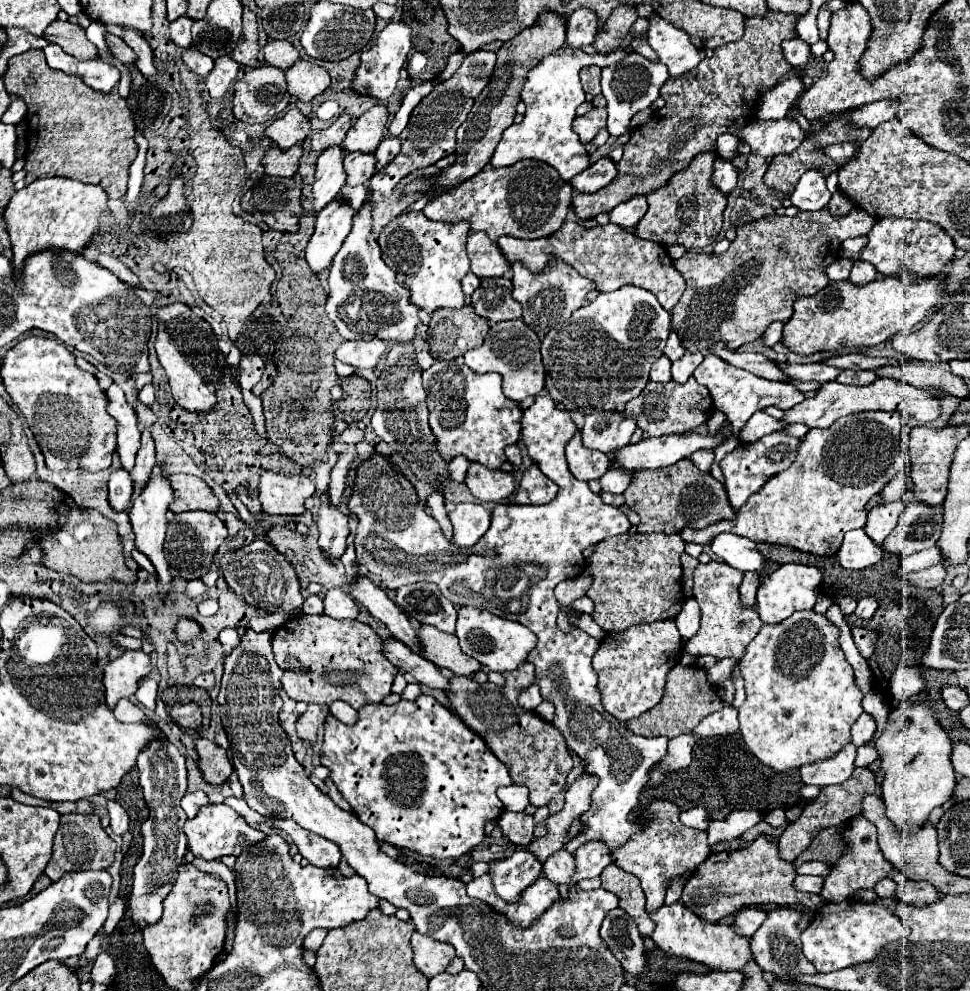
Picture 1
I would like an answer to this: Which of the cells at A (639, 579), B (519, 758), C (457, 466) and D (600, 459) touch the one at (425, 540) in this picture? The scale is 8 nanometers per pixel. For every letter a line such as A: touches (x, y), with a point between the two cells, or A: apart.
A: touches (612, 536)
B: touches (563, 738)
C: apart
D: touches (577, 478)

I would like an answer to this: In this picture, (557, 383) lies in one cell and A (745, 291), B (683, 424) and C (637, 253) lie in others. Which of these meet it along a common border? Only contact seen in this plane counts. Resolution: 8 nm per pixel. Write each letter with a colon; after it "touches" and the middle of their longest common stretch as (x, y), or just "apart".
A: touches (670, 321)
B: touches (634, 398)
C: touches (641, 288)

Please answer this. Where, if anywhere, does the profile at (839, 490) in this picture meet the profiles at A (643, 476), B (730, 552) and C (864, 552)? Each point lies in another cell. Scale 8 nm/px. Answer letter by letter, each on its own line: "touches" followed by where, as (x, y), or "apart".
A: touches (710, 524)
B: touches (733, 534)
C: touches (845, 534)

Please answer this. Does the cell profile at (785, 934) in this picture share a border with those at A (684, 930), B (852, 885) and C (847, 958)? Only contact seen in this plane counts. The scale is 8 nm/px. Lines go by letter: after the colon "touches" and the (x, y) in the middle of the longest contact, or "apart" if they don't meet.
A: touches (750, 949)
B: apart
C: touches (804, 954)

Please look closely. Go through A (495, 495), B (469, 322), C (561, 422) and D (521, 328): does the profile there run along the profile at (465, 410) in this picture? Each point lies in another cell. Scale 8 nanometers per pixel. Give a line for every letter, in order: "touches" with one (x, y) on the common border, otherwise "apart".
A: touches (485, 466)
B: touches (448, 360)
C: touches (520, 425)
D: touches (488, 372)

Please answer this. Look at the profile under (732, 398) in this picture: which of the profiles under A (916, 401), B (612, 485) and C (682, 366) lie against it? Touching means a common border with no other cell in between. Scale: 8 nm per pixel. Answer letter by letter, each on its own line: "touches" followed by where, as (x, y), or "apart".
A: touches (794, 406)
B: apart
C: touches (698, 364)

